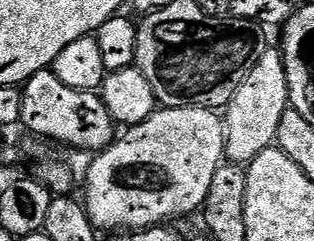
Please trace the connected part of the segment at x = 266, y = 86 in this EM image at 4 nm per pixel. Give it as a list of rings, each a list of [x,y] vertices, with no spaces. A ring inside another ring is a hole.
[[[267,49],[256,69],[248,73],[248,81],[236,89],[236,97],[224,108],[226,128],[225,158],[234,165],[248,165],[264,149],[277,140],[280,117],[290,107],[290,89],[286,80],[286,62],[278,49]]]

